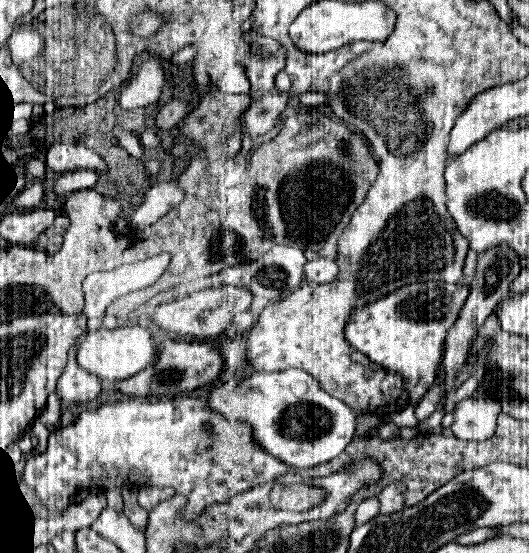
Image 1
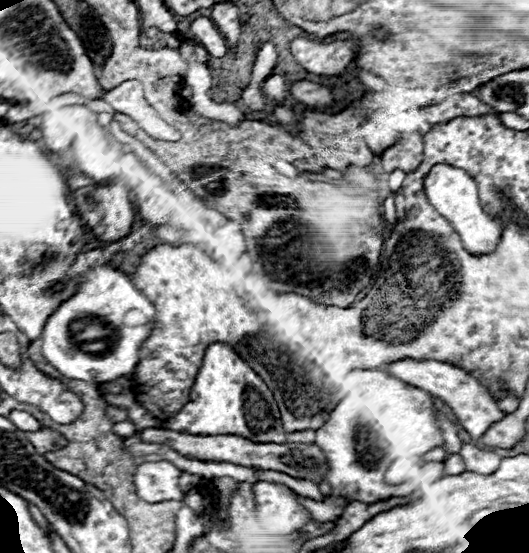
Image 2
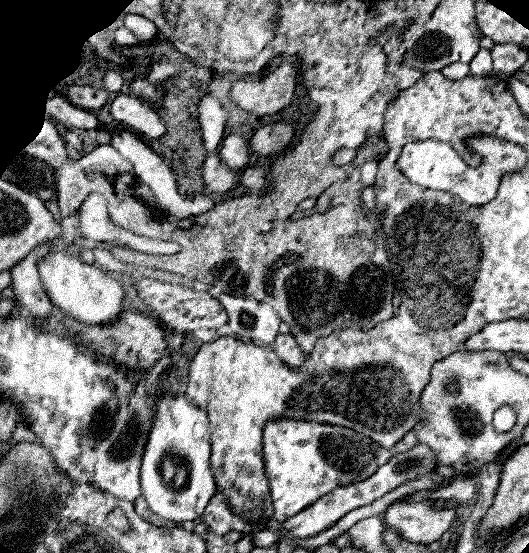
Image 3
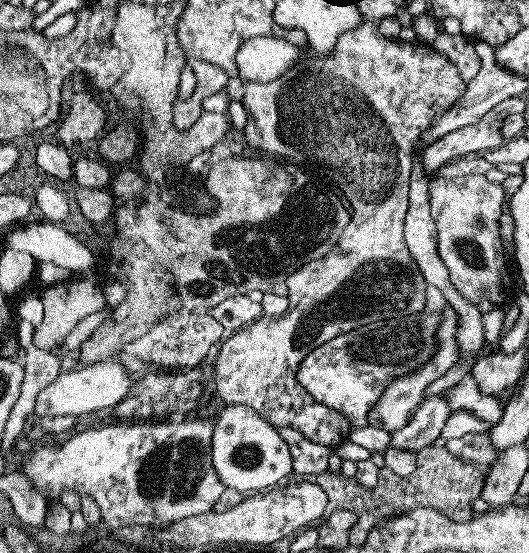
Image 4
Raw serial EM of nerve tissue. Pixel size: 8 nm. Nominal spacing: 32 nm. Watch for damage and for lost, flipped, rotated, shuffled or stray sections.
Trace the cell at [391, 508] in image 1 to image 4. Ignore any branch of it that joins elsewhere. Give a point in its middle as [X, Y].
[335, 534]

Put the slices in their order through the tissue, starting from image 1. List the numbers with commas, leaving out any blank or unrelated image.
1, 2, 3, 4

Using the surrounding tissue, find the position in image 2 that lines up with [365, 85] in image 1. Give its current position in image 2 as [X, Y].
[419, 256]

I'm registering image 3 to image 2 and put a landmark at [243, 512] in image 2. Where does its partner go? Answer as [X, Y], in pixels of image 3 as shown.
[394, 541]

